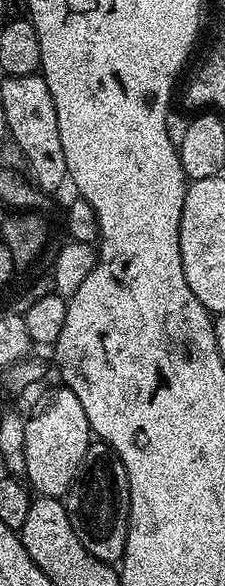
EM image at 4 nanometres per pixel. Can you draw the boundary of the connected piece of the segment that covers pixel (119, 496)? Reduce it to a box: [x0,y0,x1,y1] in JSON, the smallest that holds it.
[63,441,129,563]

